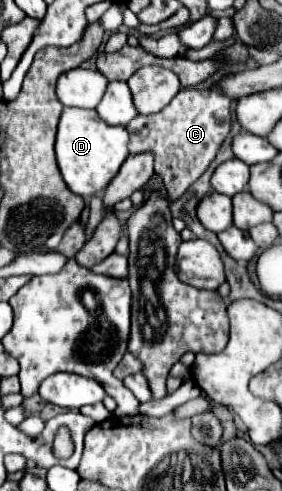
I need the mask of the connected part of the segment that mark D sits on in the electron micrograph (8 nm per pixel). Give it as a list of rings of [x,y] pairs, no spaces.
[[[64,107],[58,123],[56,159],[66,185],[80,197],[88,199],[106,189],[120,165],[128,157],[128,131],[122,125],[104,123],[94,109]]]

